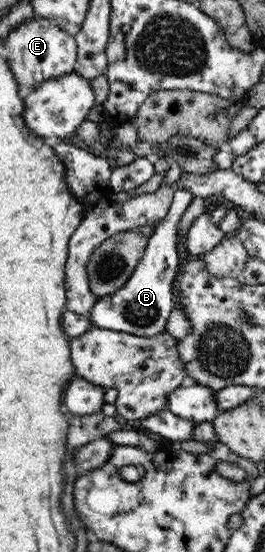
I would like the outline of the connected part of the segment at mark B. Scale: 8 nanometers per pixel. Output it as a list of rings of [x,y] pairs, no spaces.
[[[186,189],[177,190],[173,194],[171,205],[165,209],[163,218],[154,226],[133,274],[130,274],[119,290],[98,297],[97,302],[90,308],[88,320],[92,327],[121,331],[140,337],[150,337],[164,330],[173,306],[172,281],[177,274],[179,259],[179,253],[176,252],[178,235],[176,223],[180,215],[186,211],[192,198],[193,196]]]

